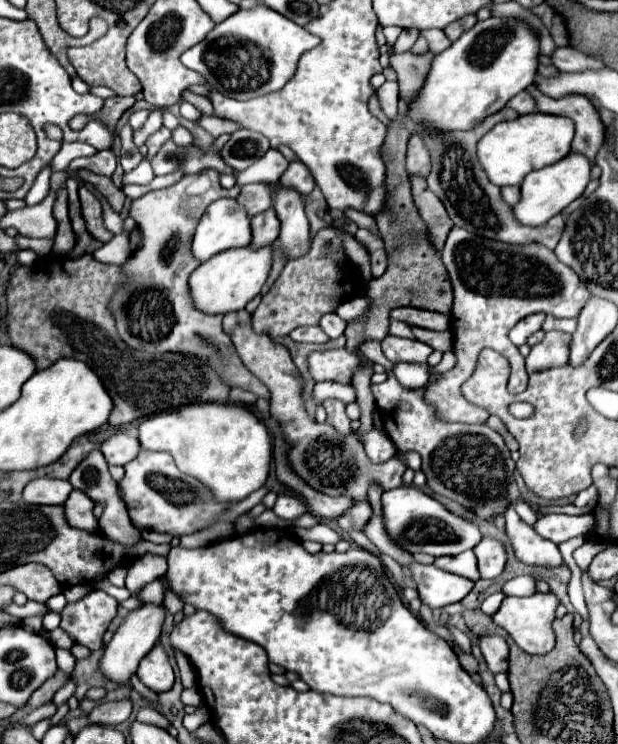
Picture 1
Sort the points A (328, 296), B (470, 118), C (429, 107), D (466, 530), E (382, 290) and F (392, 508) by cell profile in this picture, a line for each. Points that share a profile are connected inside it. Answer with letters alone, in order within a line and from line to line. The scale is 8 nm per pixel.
A
B C
D F
E

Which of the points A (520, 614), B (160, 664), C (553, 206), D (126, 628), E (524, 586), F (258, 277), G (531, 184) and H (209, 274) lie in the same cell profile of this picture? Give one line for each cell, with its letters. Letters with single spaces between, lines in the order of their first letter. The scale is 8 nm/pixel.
A
B
C G
D
E
F H

